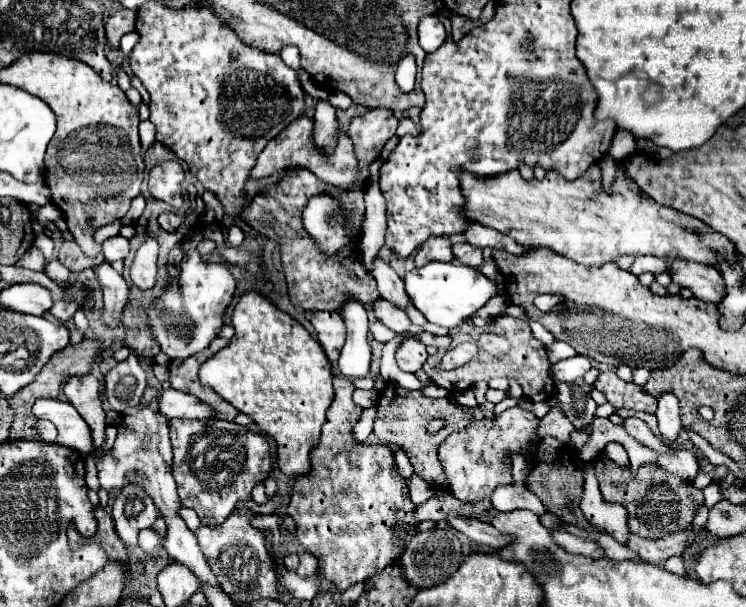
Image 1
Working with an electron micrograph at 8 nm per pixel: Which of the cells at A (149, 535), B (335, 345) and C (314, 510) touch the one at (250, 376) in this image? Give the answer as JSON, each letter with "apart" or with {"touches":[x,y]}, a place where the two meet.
{"A":"apart","B":{"touches":[325,355]},"C":{"touches":[321,427]}}

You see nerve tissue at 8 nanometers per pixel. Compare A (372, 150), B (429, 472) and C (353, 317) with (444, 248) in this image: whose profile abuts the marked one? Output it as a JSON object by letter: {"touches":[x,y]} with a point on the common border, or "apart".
{"A":"apart","B":"apart","C":"apart"}

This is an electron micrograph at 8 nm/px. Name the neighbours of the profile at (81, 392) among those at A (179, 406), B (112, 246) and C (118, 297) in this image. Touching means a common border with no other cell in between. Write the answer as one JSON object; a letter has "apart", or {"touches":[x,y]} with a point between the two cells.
{"A":"apart","B":"apart","C":"apart"}

